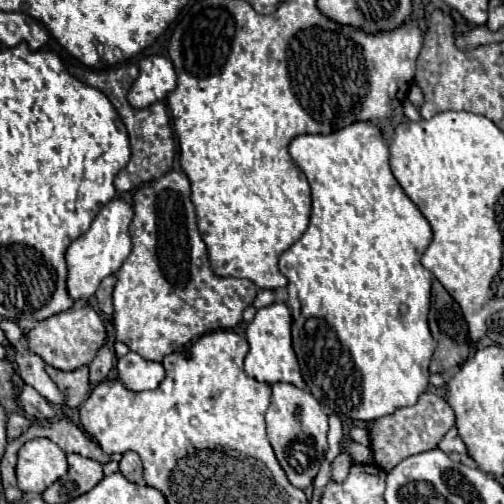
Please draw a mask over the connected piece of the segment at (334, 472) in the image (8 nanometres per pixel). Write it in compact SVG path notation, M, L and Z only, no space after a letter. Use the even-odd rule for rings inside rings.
M346 453L338 455L334 461L332 461L332 469L330 469L330 479L336 481L336 483L342 483L346 477L348 477L348 471L350 471L352 463L350 463L350 457Z

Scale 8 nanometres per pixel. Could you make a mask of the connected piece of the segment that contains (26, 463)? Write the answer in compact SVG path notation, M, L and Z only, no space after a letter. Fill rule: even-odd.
M50 439L26 441L18 451L16 477L24 493L42 495L68 469L66 453Z

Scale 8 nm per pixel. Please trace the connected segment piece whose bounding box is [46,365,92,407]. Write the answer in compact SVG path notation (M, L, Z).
M46 365L46 373L50 375L50 379L58 385L60 391L66 393L66 405L68 407L80 407L82 401L90 395L92 391L92 385L88 383L88 369L86 365L76 369L76 371L60 371L60 369L54 369L50 365Z

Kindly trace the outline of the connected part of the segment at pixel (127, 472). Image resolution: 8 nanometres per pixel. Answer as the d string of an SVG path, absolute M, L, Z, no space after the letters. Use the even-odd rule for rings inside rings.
M126 451L126 453L122 455L120 473L122 473L128 481L132 481L132 483L138 483L138 485L144 483L144 477L142 477L142 463L140 463L140 457L138 457L134 451Z

